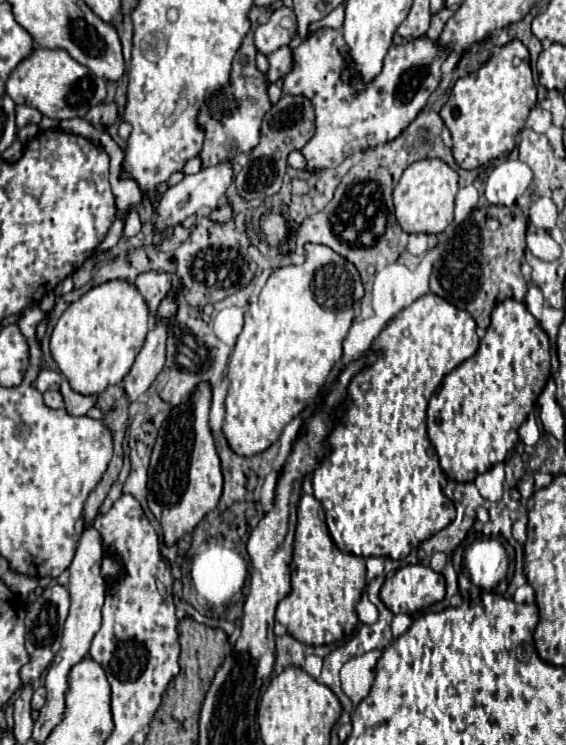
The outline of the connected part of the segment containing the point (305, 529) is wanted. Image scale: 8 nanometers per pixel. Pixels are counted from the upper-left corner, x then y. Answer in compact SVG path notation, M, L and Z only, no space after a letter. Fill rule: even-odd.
M303 494L297 504L291 566L291 592L277 604L277 622L281 622L293 638L311 646L331 644L351 636L359 622L355 606L365 586L365 558L345 554L333 544L323 506L311 494Z

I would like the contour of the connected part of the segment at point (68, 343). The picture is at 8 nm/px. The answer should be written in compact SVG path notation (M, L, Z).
M111 280L109 284L91 288L63 312L51 334L51 356L57 362L59 372L71 384L73 392L83 396L97 396L107 386L115 386L127 376L139 350L145 344L147 332L149 332L149 310L137 288L125 280Z

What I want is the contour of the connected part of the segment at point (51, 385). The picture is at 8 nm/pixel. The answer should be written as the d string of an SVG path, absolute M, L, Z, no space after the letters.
M41 370L37 380L33 382L33 388L39 390L41 394L47 392L47 390L59 390L59 384L61 384L61 374L57 374L55 370Z

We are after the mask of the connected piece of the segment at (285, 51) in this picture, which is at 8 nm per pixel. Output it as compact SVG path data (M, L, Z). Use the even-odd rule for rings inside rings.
M283 46L283 48L275 50L275 52L271 52L267 58L269 58L267 77L270 83L283 78L291 70L293 56L291 56L291 48L289 46Z

